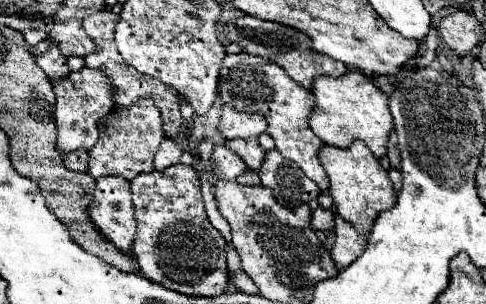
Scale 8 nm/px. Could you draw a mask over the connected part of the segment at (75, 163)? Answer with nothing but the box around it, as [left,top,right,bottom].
[64,151,88,171]

